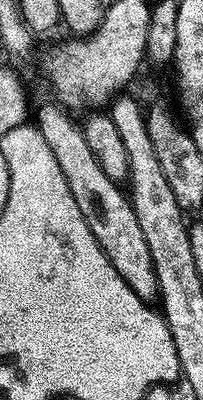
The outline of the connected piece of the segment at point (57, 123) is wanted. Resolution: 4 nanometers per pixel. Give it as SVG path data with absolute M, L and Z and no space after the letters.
M56 102L51 103L42 105L37 112L35 109L34 126L50 145L58 167L66 177L66 186L70 186L70 194L74 194L74 202L78 202L82 218L86 218L86 226L90 226L94 238L98 238L102 254L110 258L110 266L118 270L122 282L130 286L130 290L134 290L138 298L155 301L160 294L158 274L154 274L154 262L150 259L146 237L142 234L137 216L134 215L134 206L128 201L127 191L103 172L98 158L94 158L94 153L86 143L83 127L68 117L71 116L69 109Z

